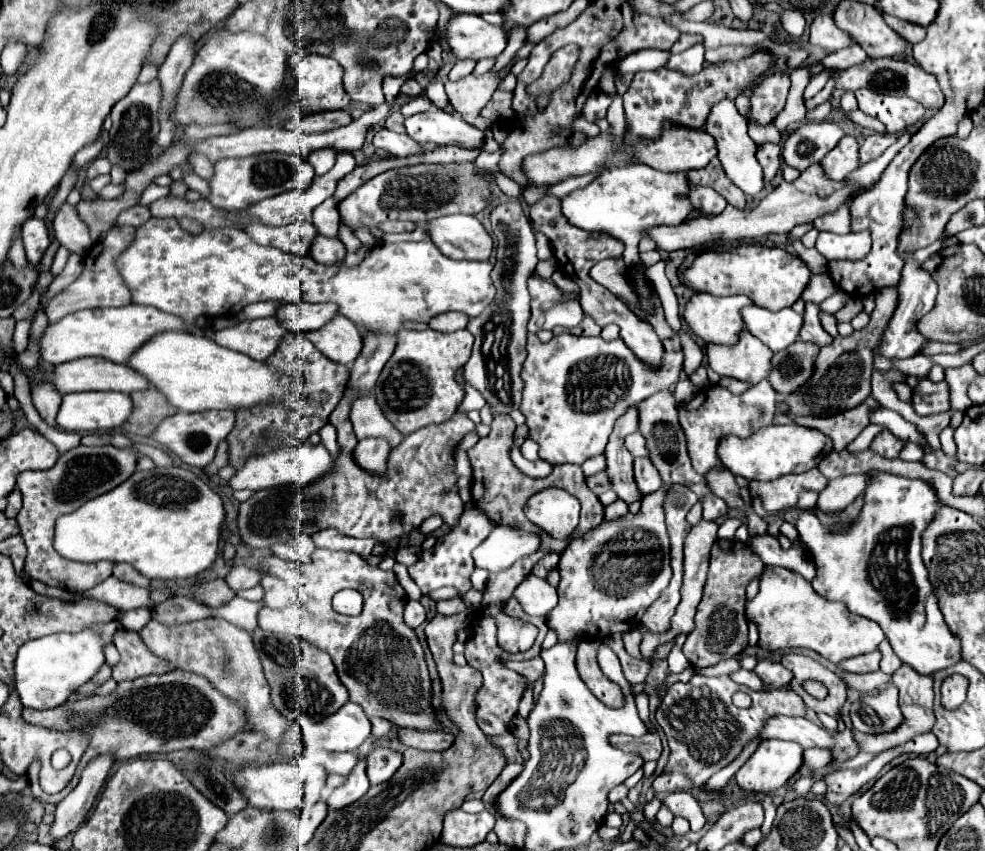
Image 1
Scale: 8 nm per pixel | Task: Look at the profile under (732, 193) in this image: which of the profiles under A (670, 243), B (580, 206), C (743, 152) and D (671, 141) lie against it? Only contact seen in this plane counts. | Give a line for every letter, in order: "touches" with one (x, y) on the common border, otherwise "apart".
A: touches (737, 207)
B: touches (688, 179)
C: touches (730, 180)
D: touches (704, 166)

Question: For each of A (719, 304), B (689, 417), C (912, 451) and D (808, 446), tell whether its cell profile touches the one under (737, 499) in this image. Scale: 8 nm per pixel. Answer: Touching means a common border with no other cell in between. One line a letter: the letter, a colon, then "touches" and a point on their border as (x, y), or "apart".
A: apart
B: touches (713, 469)
C: apart
D: touches (728, 470)

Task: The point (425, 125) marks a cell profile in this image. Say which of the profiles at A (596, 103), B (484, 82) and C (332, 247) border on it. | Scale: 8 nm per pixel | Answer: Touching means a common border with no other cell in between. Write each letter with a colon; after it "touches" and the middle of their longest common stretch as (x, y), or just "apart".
A: apart
B: touches (469, 123)
C: apart

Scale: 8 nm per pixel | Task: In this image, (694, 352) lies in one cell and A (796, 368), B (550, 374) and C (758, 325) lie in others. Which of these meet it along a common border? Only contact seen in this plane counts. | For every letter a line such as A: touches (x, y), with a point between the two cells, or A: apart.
A: apart
B: touches (683, 362)
C: apart

